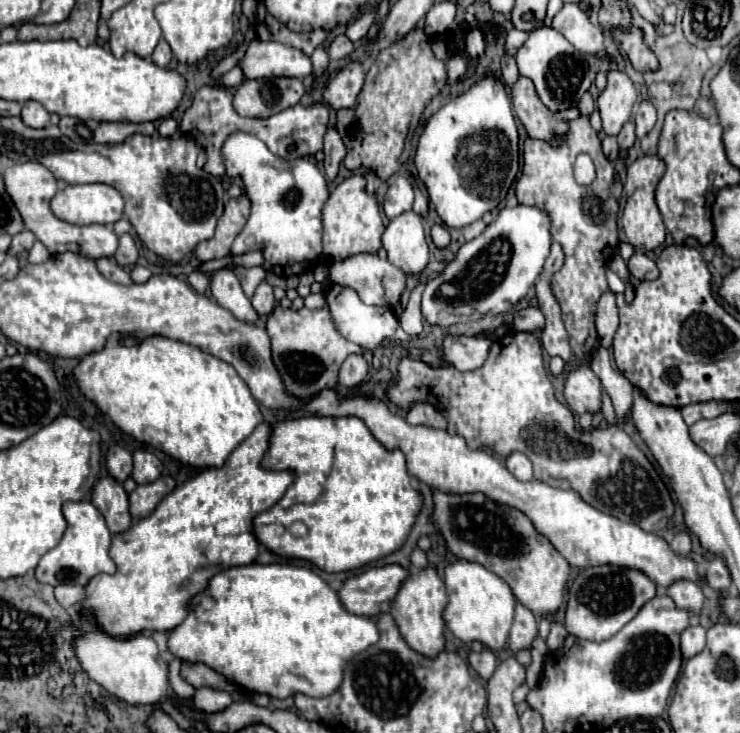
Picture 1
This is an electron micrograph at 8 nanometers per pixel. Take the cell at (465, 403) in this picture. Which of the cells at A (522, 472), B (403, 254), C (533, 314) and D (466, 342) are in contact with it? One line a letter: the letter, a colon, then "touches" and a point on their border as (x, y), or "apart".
A: touches (526, 456)
B: apart
C: touches (524, 331)
D: touches (478, 367)

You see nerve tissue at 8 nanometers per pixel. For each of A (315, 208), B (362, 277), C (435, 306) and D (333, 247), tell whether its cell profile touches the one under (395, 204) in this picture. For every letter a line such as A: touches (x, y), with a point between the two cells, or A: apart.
A: apart
B: apart
C: apart
D: touches (381, 209)

